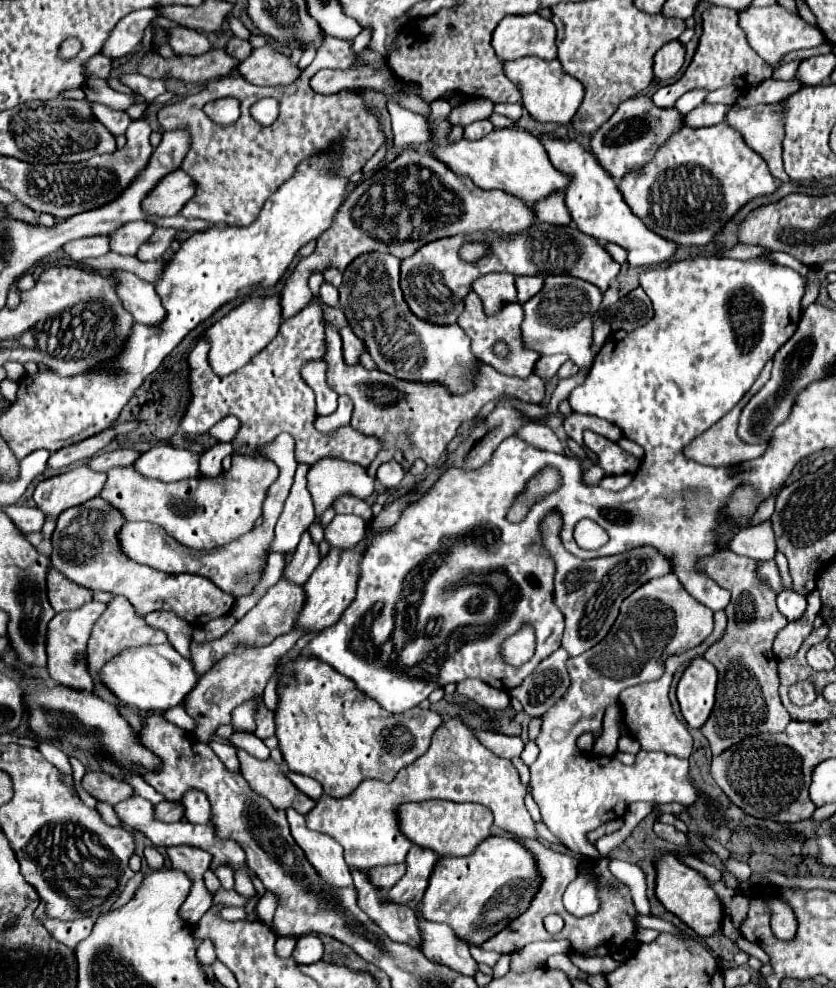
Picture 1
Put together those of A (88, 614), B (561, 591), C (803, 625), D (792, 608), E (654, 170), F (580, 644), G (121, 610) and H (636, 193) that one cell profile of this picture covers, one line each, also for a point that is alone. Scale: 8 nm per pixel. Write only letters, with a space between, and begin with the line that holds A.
A
B F
C
D
E H
G

